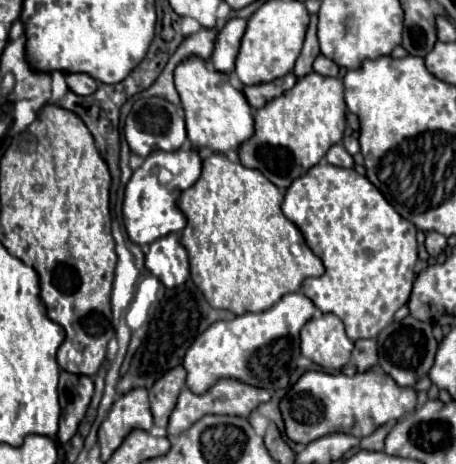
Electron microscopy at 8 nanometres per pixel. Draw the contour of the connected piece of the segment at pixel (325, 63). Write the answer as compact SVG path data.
M318 55L318 57L316 57L316 61L314 61L314 71L316 71L316 73L320 73L320 75L338 77L338 73L340 73L340 67L338 67L334 61L330 61L328 57L324 57L324 55Z

